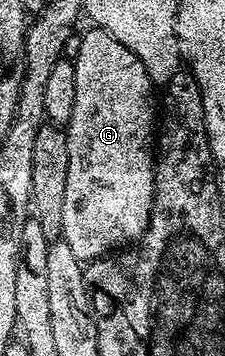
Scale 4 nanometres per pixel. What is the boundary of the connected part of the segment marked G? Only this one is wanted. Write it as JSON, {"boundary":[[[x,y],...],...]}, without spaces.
{"boundary":[[[92,29],[81,39],[77,47],[77,55],[72,56],[73,68],[75,69],[75,109],[71,109],[71,117],[67,124],[67,197],[63,201],[63,225],[61,226],[61,239],[71,245],[71,253],[82,261],[100,259],[126,245],[132,245],[140,239],[141,234],[149,228],[149,218],[153,212],[153,190],[155,189],[155,124],[159,119],[159,111],[153,108],[153,91],[155,84],[149,79],[147,69],[127,45],[115,41],[111,33],[100,29]]]}

